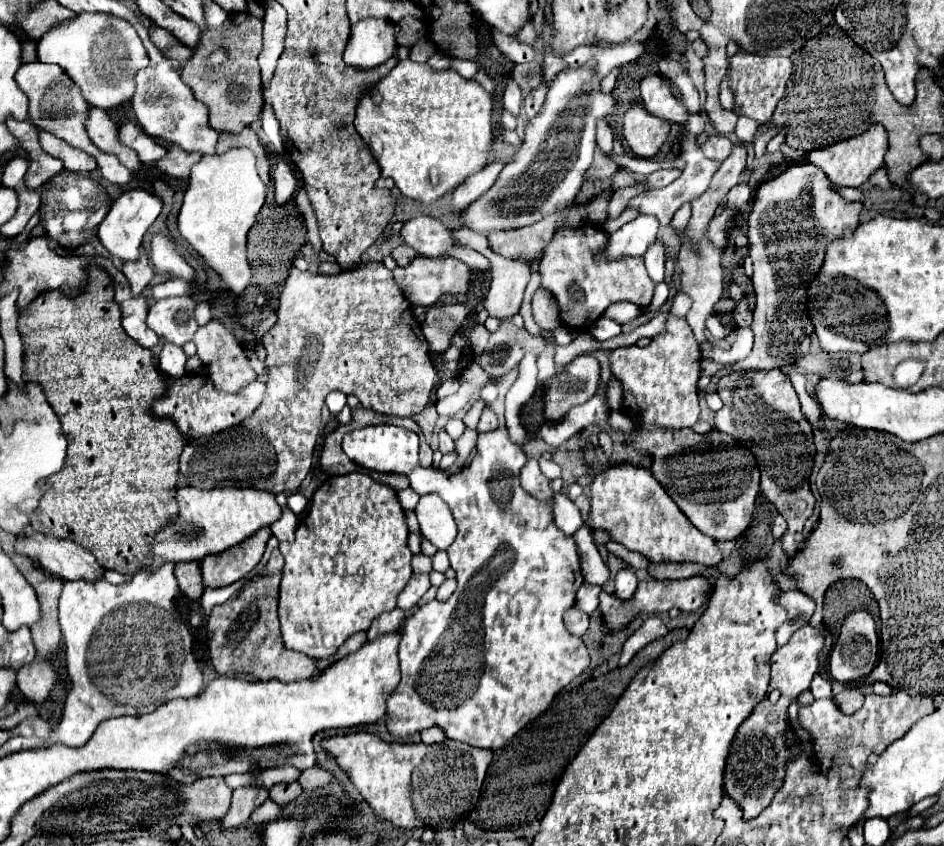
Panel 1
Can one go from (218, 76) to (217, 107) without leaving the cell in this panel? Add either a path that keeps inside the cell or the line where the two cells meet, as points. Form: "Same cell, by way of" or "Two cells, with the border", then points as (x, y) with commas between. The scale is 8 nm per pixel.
Same cell, by way of (217, 92)

